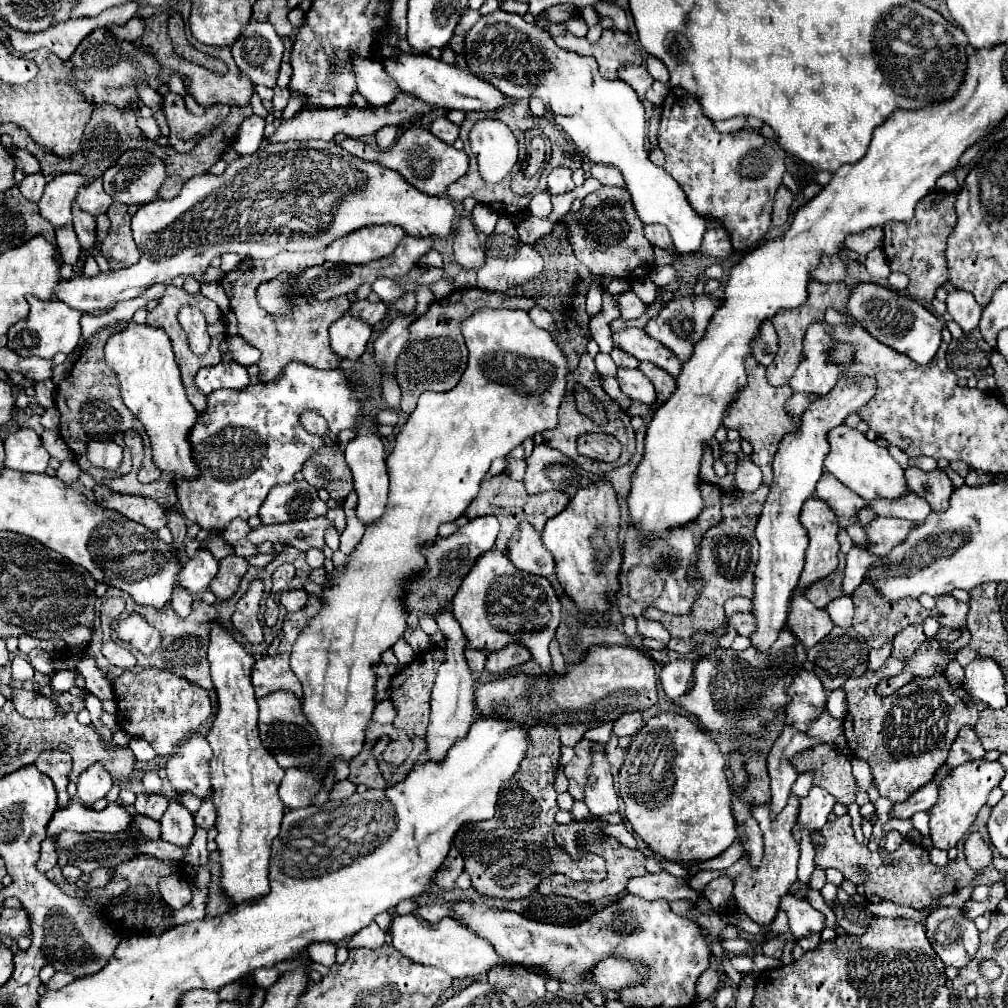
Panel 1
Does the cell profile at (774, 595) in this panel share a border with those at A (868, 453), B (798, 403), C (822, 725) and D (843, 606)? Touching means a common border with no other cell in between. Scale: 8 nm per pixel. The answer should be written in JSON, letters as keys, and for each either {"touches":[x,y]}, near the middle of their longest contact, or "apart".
{"A":{"touches":[830,444]},"B":{"touches":[807,407]},"C":"apart","D":"apart"}

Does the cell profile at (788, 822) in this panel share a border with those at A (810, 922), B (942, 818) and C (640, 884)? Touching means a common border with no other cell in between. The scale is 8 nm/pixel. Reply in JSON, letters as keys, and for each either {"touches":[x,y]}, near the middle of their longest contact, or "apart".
{"A":{"touches":[780,899]},"B":"apart","C":{"touches":[693,888]}}

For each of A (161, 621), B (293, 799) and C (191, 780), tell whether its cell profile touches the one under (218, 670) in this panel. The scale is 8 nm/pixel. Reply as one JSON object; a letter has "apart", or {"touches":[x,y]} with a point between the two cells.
{"A":{"touches":[207,647]},"B":{"touches":[278,792]},"C":{"touches":[209,762]}}

